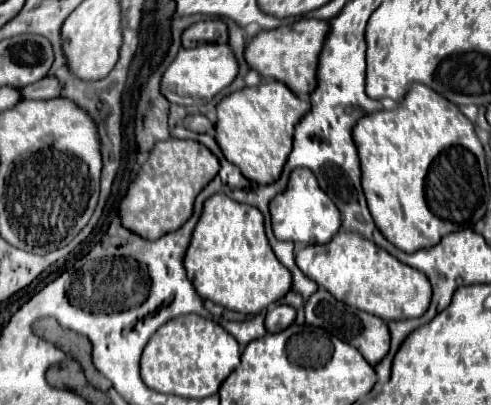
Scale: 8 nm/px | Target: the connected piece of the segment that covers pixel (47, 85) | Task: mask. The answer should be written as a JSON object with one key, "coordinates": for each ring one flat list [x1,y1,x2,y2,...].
{"coordinates":[[47,76,47,78,43,78,43,80,39,80,39,82,31,84,31,86,25,86,25,88,21,90,21,94,23,94,23,98,25,98,25,100,27,100,27,98,35,98,35,100,49,100,49,98,59,96,59,92,61,92,61,90,63,90,61,82,59,82,55,76]]}

